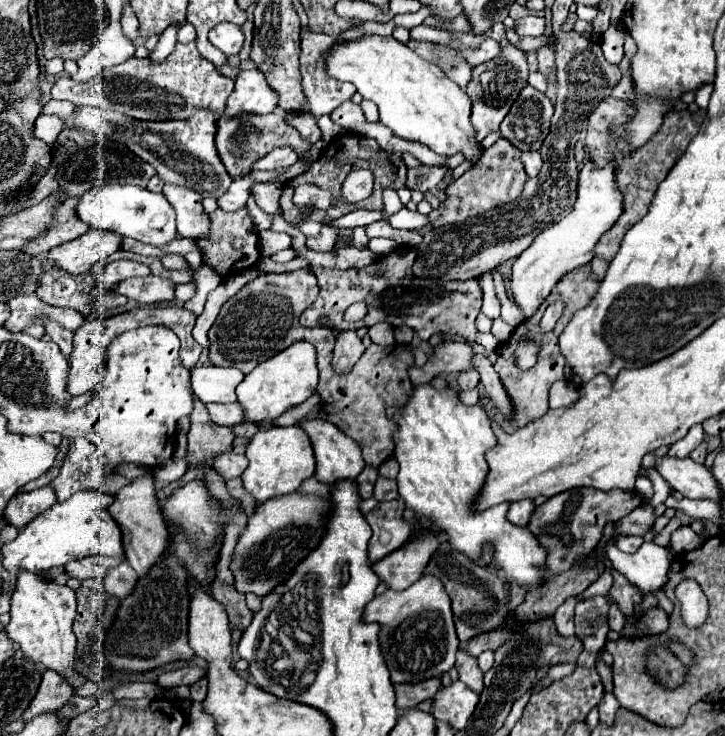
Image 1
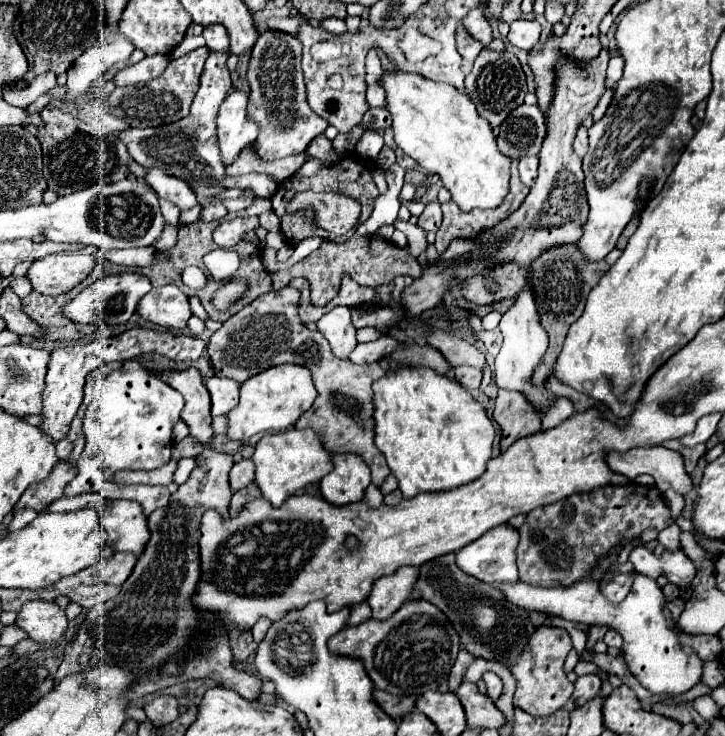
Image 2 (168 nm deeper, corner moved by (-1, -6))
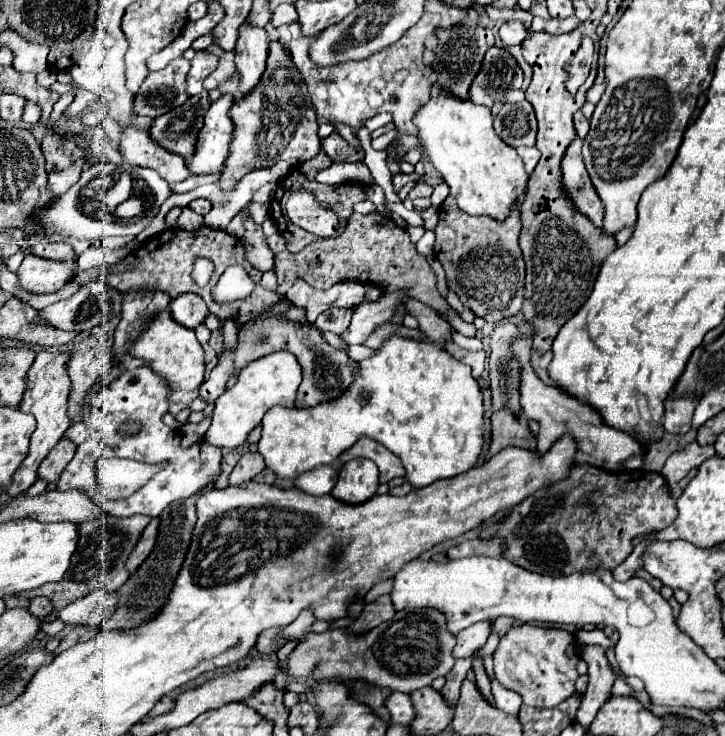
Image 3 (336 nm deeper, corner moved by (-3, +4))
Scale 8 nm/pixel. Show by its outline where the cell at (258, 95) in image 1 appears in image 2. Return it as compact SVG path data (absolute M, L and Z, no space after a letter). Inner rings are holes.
M233 91L221 103L217 117L217 141L225 165L233 163L239 151L259 135L259 123L249 117L247 105L249 91Z

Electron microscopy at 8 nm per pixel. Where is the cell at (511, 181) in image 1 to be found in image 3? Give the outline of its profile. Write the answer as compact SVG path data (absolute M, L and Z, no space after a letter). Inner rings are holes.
M449 195L439 207L439 223L435 227L435 259L447 273L447 285L461 303L487 323L499 323L521 311L525 287L525 263L519 249L521 219L511 213L509 219L497 223L491 217L471 217L463 213Z

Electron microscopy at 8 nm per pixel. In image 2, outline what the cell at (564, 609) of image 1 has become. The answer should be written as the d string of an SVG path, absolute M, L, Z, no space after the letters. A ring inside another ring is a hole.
M539 627L533 633L527 649L519 657L517 665L511 669L513 677L517 679L517 689L515 689L515 699L513 699L515 707L521 707L531 715L549 715L569 701L573 693L573 683L567 681L563 673L563 663L571 647L573 647L571 635L565 629Z

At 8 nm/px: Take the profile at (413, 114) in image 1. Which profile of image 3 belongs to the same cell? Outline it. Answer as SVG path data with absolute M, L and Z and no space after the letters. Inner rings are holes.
M435 91L431 101L415 115L419 127L419 147L449 185L461 211L469 215L487 215L505 221L515 203L525 197L529 175L517 151L493 131L491 111L471 101L461 101Z

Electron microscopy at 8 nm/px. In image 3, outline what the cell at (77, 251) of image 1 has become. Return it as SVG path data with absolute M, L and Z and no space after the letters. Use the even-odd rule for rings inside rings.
M25 255L17 269L17 287L33 295L55 293L71 277L75 261L49 261L35 255Z

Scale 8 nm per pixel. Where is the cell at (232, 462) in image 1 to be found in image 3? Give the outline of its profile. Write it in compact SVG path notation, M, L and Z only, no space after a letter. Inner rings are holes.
M245 453L241 455L241 459L237 461L235 469L229 475L229 483L231 485L241 485L245 481L251 481L257 473L261 473L265 469L265 461L259 453Z

